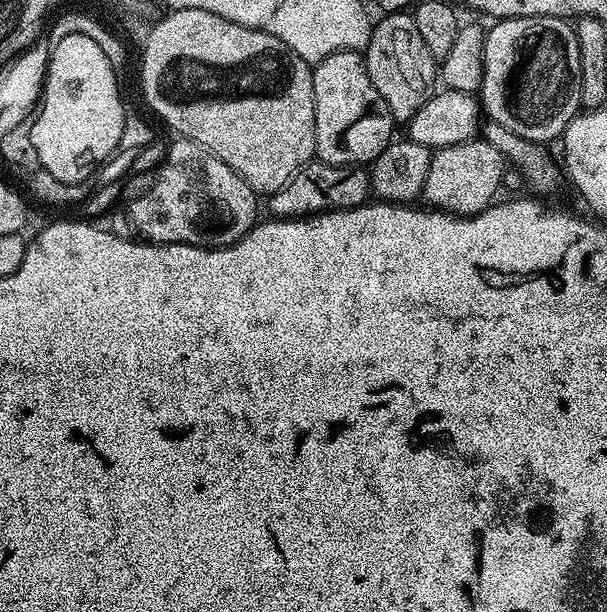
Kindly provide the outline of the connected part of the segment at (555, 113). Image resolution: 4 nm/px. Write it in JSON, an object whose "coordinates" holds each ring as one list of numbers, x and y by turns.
{"coordinates":[[503,17,493,22,494,26,486,29,484,39,484,79,480,90,480,109,489,120,495,121,500,127,508,127,516,135,520,135,529,141,539,143,557,142,562,132,568,127,568,123,577,117,582,109,580,99,580,47,576,43,574,25,569,20,560,17]]}

